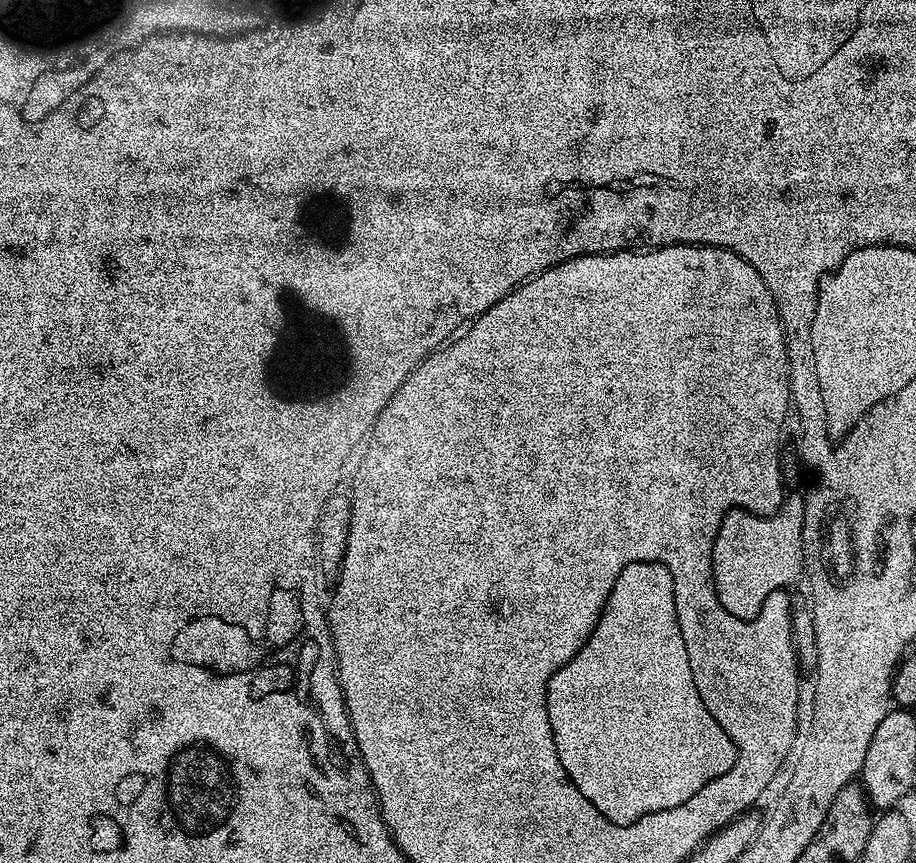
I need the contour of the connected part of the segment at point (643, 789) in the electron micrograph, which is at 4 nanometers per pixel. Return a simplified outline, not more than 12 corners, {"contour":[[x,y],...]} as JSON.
{"contour":[[668,579],[552,680],[561,760],[620,823],[676,804],[700,712]]}

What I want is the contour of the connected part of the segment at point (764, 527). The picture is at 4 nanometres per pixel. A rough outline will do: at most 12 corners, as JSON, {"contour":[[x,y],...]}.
{"contour":[[734,508],[712,547],[724,606],[752,616],[770,590],[800,578],[790,530]]}

